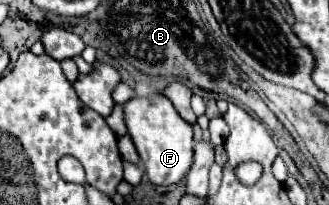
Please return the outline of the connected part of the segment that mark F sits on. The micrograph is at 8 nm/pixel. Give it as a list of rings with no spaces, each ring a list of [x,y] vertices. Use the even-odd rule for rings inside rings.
[[[165,95],[133,97],[123,105],[129,135],[145,163],[147,177],[153,185],[179,183],[193,165],[193,125],[183,121]]]

